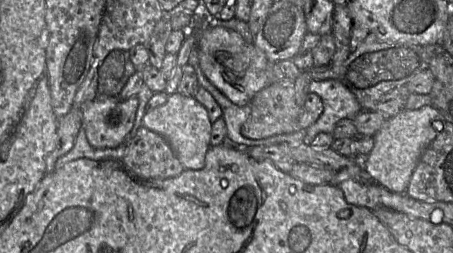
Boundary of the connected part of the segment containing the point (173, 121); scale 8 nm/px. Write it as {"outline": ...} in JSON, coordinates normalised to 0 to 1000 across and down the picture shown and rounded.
{"outline":[[[393,364],[375,372],[360,415],[322,439],[311,486],[320,506],[355,534],[371,561],[406,668],[439,672],[448,664],[455,605],[464,585],[468,486],[455,431],[428,383],[404,379]]]}

